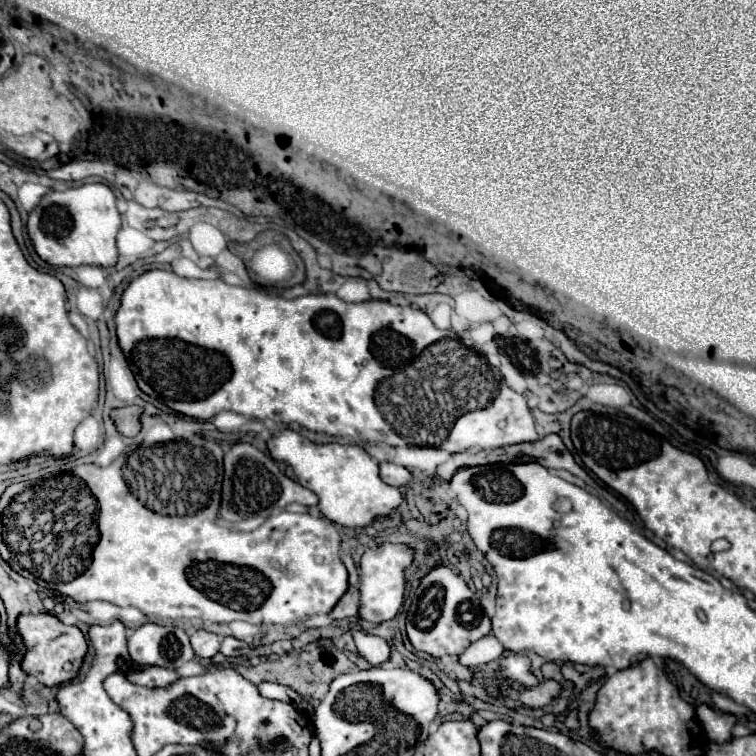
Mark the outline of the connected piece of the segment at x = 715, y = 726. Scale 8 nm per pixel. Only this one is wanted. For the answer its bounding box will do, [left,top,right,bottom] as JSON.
[699,705,735,743]

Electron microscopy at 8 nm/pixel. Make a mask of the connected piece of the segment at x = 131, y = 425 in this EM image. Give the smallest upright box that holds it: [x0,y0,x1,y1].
[111,405,143,437]

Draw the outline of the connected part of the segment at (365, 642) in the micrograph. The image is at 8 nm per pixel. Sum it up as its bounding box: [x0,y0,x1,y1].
[353,631,391,665]

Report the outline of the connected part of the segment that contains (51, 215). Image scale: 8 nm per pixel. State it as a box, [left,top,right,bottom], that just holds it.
[27,183,121,267]

